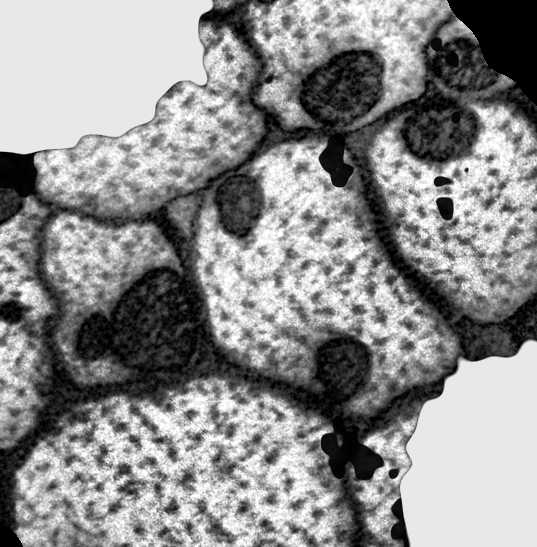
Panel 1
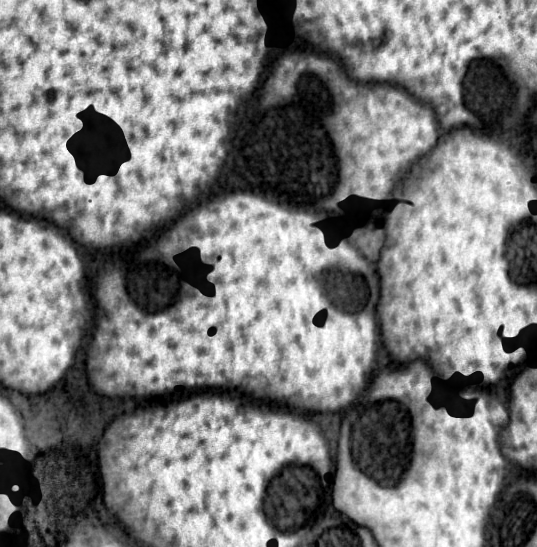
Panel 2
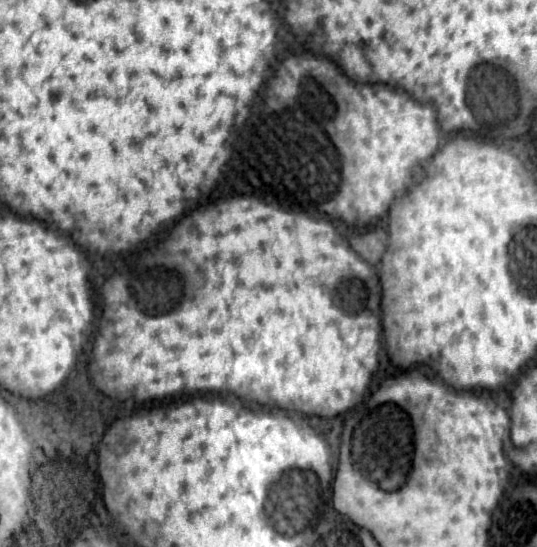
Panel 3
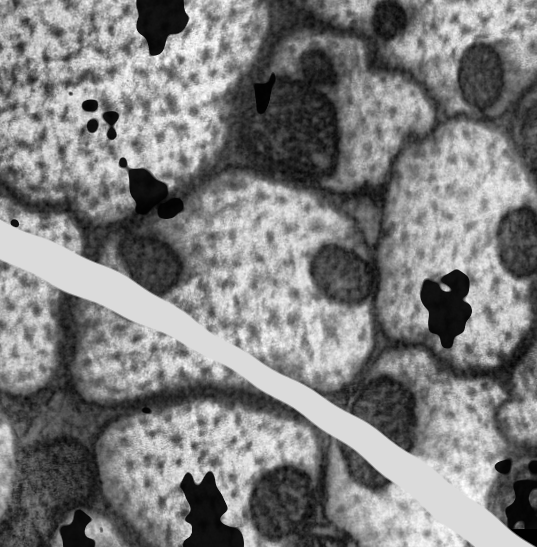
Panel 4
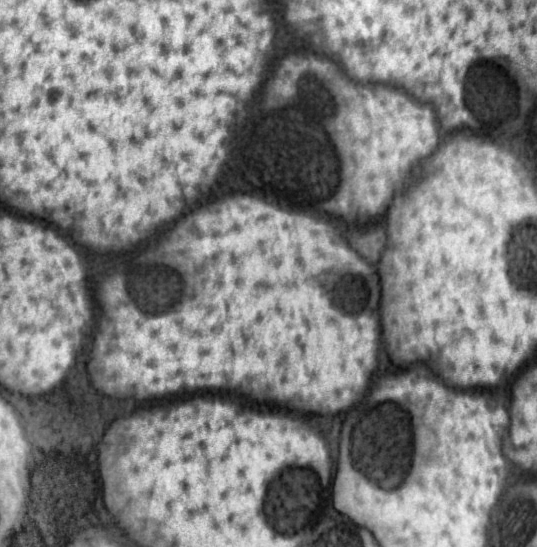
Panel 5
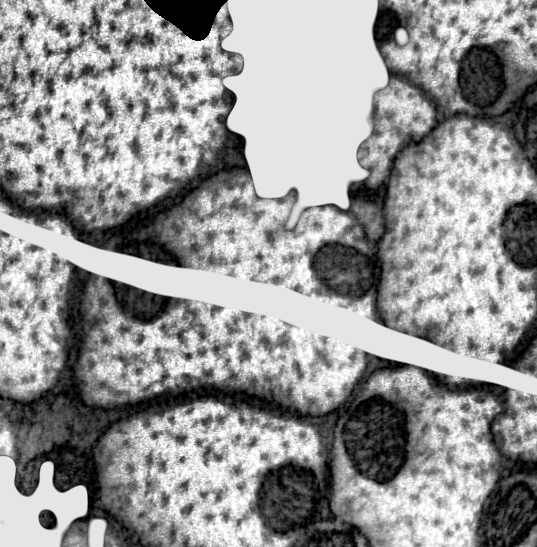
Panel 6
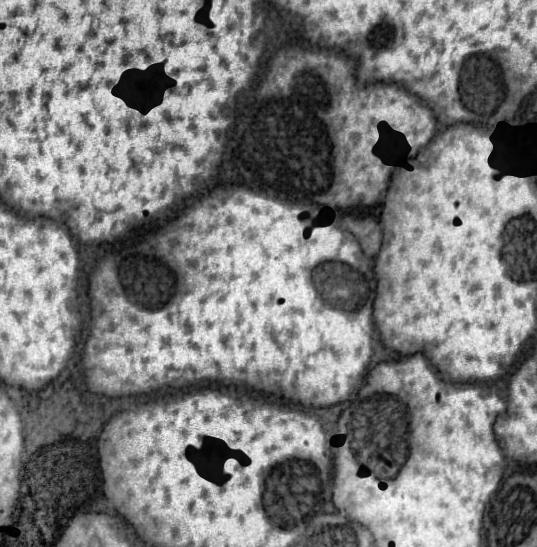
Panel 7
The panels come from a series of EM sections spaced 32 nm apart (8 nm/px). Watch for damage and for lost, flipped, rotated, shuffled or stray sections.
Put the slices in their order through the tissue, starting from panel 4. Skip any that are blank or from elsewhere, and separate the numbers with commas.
4, 6, 7, 1, 2, 5, 3

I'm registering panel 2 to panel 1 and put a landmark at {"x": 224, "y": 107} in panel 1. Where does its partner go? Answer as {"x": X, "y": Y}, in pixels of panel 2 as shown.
{"x": 431, "y": 329}

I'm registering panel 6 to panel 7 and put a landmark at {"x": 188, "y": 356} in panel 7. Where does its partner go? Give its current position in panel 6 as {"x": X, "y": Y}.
{"x": 184, "y": 367}

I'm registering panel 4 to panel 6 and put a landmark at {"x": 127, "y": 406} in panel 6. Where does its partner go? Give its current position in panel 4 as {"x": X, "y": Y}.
{"x": 124, "y": 405}

